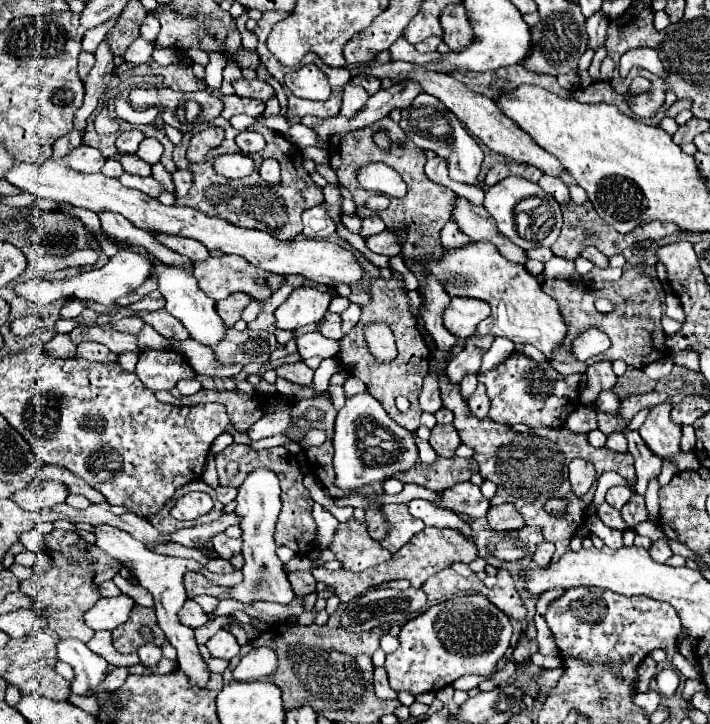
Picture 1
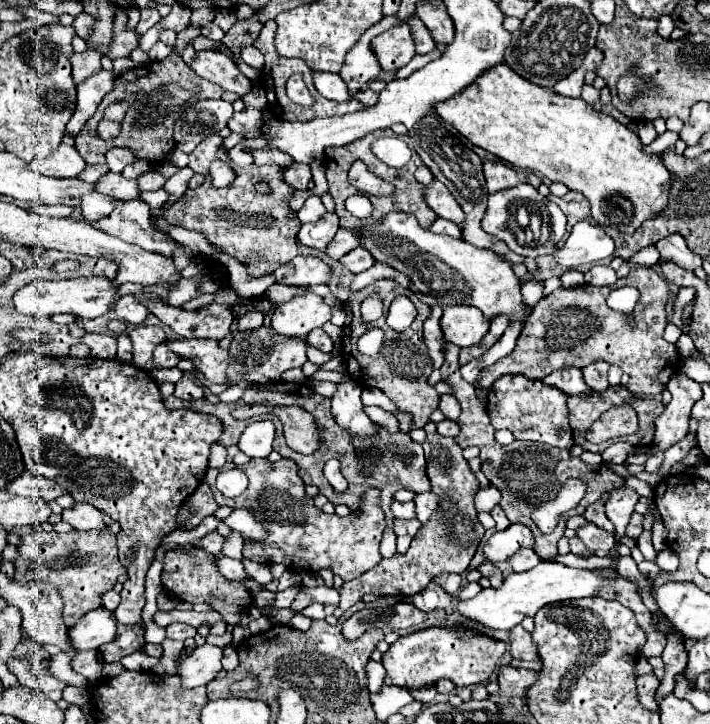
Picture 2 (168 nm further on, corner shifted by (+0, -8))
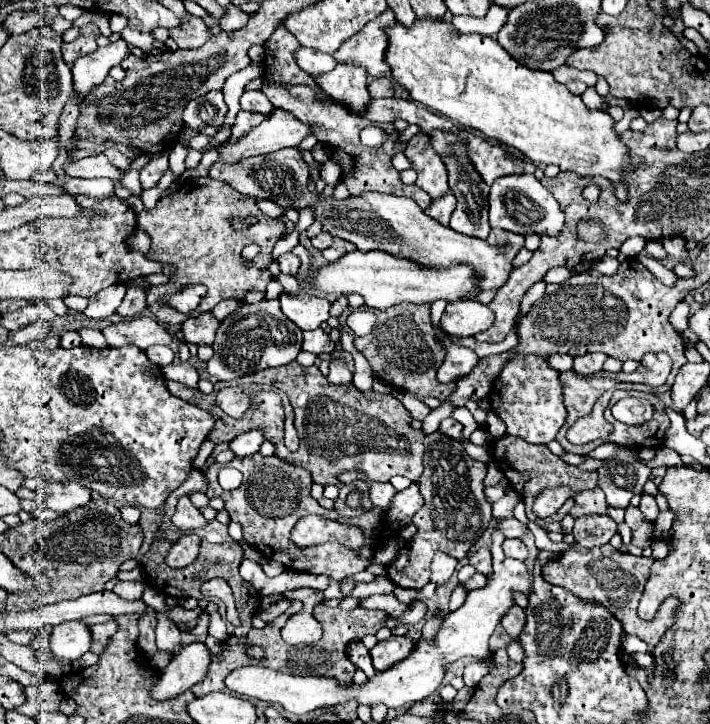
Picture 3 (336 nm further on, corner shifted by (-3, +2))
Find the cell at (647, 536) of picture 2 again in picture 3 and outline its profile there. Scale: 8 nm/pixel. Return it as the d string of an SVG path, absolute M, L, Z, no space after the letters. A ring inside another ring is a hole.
M643 495L641 503L639 503L639 509L643 511L643 515L645 515L647 521L655 521L657 515L659 515L659 509L657 509L657 503L655 503L655 497L651 497L651 495Z

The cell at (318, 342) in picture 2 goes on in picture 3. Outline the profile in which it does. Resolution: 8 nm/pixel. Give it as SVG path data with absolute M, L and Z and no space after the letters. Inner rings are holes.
M313 329L303 333L303 349L319 355L319 353L331 353L335 347L329 333L325 333L323 329Z

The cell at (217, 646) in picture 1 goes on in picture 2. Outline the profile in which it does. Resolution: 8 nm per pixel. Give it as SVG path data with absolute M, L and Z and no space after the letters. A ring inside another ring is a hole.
M214 645L194 647L178 665L178 675L182 677L182 689L194 689L208 685L222 669L222 649Z

